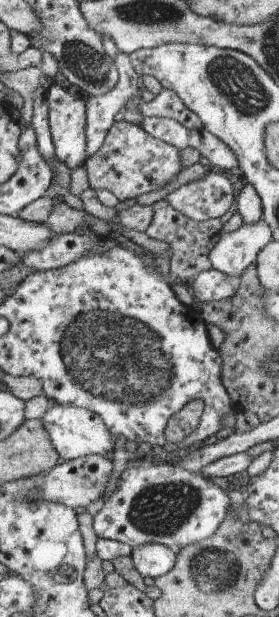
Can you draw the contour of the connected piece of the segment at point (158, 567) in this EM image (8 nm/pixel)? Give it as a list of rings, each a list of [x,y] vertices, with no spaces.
[[[148,543],[133,548],[132,557],[136,570],[143,576],[150,578],[161,577],[172,570],[177,559],[176,553],[160,543]]]

